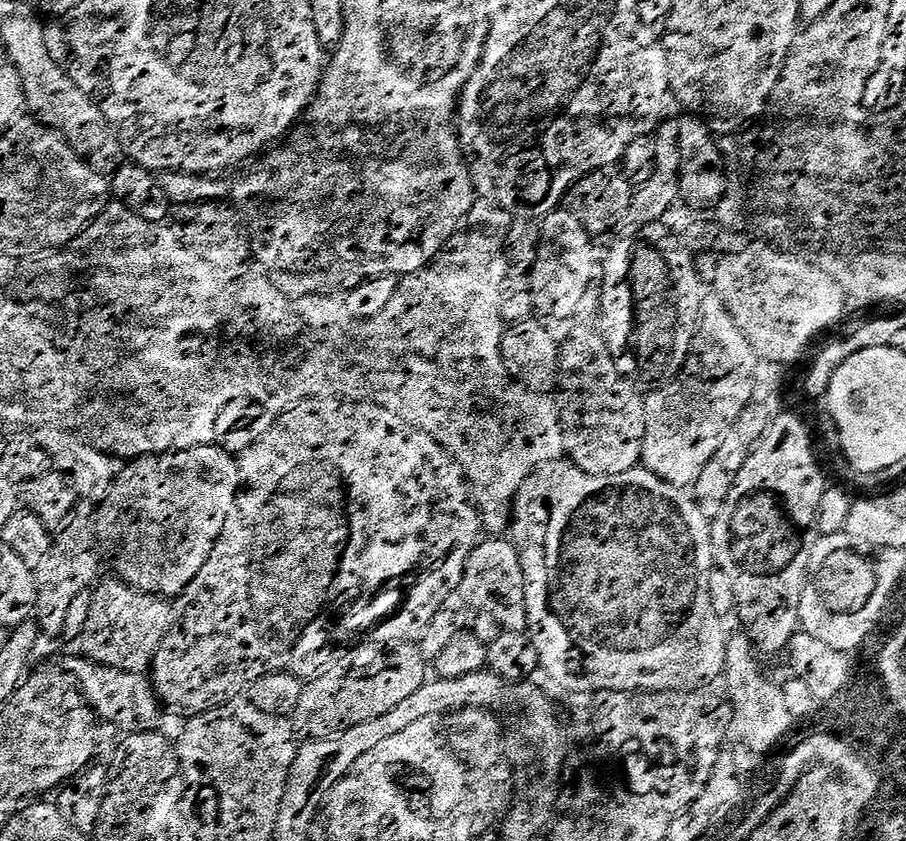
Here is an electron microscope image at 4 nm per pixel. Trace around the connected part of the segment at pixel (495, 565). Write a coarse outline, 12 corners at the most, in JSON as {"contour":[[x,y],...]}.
{"contour":[[488,539],[470,554],[458,589],[503,631],[528,615],[521,549]]}

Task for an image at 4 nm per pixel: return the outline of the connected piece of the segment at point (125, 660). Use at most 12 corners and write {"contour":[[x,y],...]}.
{"contour":[[119,578],[91,589],[79,651],[147,673],[169,605]]}

